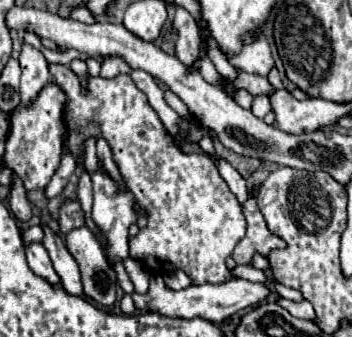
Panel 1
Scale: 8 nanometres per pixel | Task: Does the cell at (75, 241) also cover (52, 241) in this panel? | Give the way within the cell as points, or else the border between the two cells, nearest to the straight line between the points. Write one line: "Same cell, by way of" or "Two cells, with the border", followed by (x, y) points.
Two cells, with the border (63, 236), (67, 250), (71, 253), (71, 256), (73, 256), (75, 262), (77, 262), (79, 267), (81, 284), (83, 287), (83, 296)

